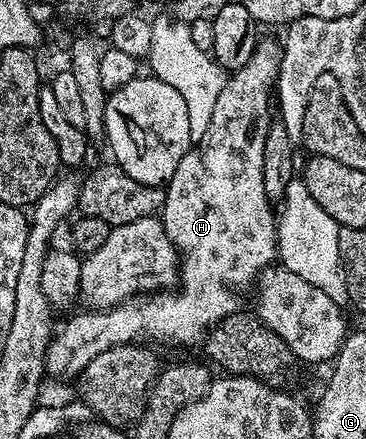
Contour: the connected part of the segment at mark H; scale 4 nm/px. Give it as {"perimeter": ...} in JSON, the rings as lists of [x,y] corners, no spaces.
{"perimeter":[[[262,37],[258,41],[251,60],[247,60],[247,64],[243,64],[243,68],[234,70],[228,75],[223,92],[219,92],[219,100],[215,102],[215,112],[211,112],[211,124],[205,126],[205,135],[196,143],[195,148],[189,149],[183,156],[183,160],[179,160],[179,168],[175,168],[175,176],[171,176],[171,180],[164,187],[163,221],[165,231],[179,255],[179,285],[176,287],[175,292],[154,292],[144,296],[134,296],[128,298],[120,306],[112,306],[109,310],[85,308],[82,309],[82,314],[71,315],[62,326],[60,323],[59,329],[54,333],[53,339],[49,341],[49,347],[45,353],[45,372],[50,379],[52,377],[76,379],[87,368],[87,364],[91,364],[91,360],[95,360],[95,356],[100,356],[101,353],[107,352],[107,348],[127,346],[140,343],[142,340],[149,340],[145,338],[166,338],[167,341],[178,342],[181,346],[193,346],[198,341],[198,345],[208,335],[209,331],[213,329],[215,324],[219,324],[227,316],[238,313],[237,294],[233,290],[239,289],[240,286],[252,287],[257,279],[260,278],[261,273],[274,265],[277,258],[277,220],[274,203],[269,201],[267,192],[263,188],[263,146],[267,144],[267,132],[271,125],[269,106],[271,110],[275,102],[275,87],[277,84],[277,73],[281,67],[282,49],[283,46],[280,41],[272,42],[271,39]]]}

